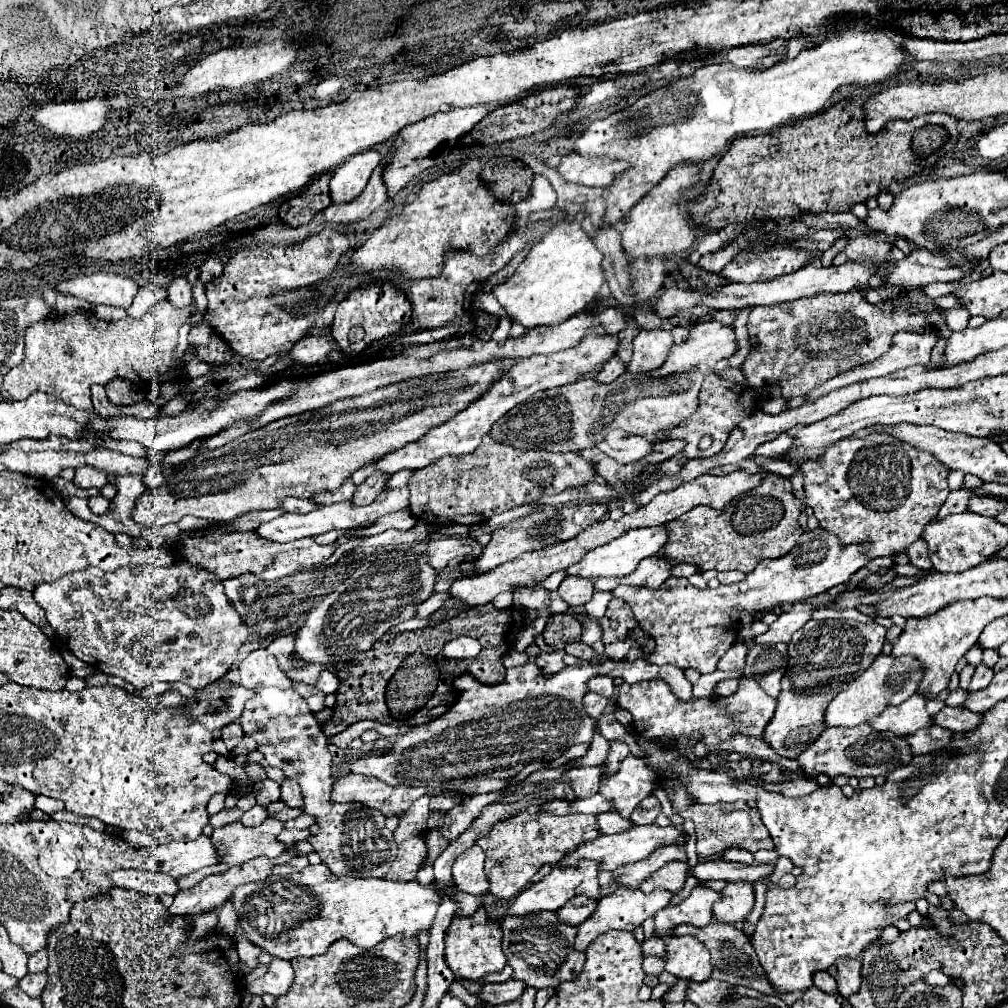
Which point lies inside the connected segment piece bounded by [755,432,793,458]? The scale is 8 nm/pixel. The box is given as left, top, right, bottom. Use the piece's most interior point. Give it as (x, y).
(775, 448)

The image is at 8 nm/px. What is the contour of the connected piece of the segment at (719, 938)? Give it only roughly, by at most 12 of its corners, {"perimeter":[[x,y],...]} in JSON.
{"perimeter":[[681,924],[711,952],[717,980],[775,994],[749,938],[731,924]]}

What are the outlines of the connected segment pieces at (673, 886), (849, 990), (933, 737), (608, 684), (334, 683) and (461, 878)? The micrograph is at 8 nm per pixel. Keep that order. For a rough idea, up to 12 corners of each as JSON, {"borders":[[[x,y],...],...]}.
{"borders":[[[669,862],[649,876],[639,890],[657,888],[681,894],[687,862]],[[837,960],[837,990],[849,998],[861,988],[861,960]],[[941,726],[907,736],[915,754],[949,750],[953,732]],[[593,676],[589,690],[613,698],[615,686],[609,676]],[[323,670],[317,688],[333,694],[339,688],[339,678],[331,670]],[[475,844],[457,856],[453,882],[469,894],[489,890],[485,852]]]}

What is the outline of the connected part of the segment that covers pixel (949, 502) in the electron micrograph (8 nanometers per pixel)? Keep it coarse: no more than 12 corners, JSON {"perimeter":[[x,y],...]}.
{"perimeter":[[951,490],[941,506],[941,520],[949,514],[965,512],[977,492]]}

